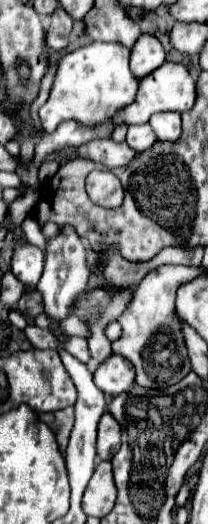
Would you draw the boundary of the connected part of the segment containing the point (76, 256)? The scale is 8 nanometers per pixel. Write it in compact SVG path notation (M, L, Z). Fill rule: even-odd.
M59 226L59 234L47 240L45 246L45 270L39 280L37 290L43 296L43 312L53 320L65 320L69 316L69 308L77 302L77 298L85 292L89 278L87 268L87 246L71 230L71 226Z

